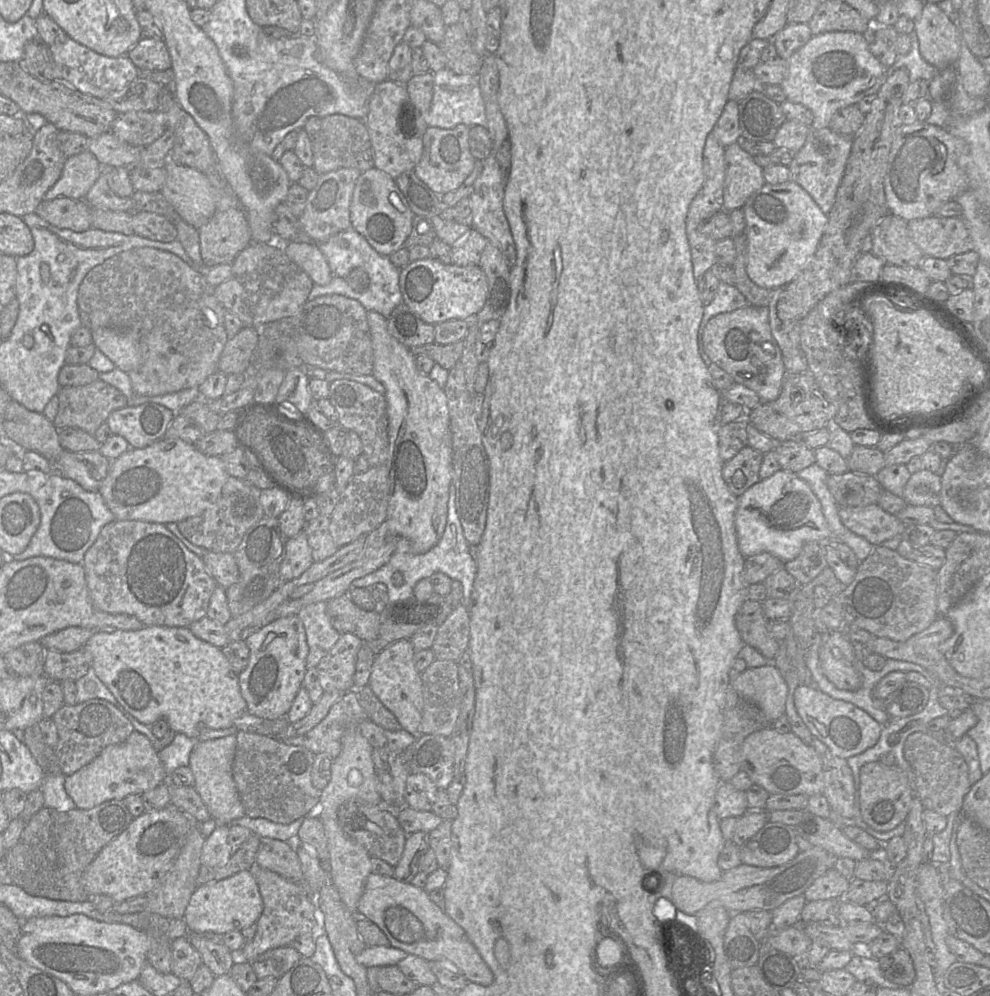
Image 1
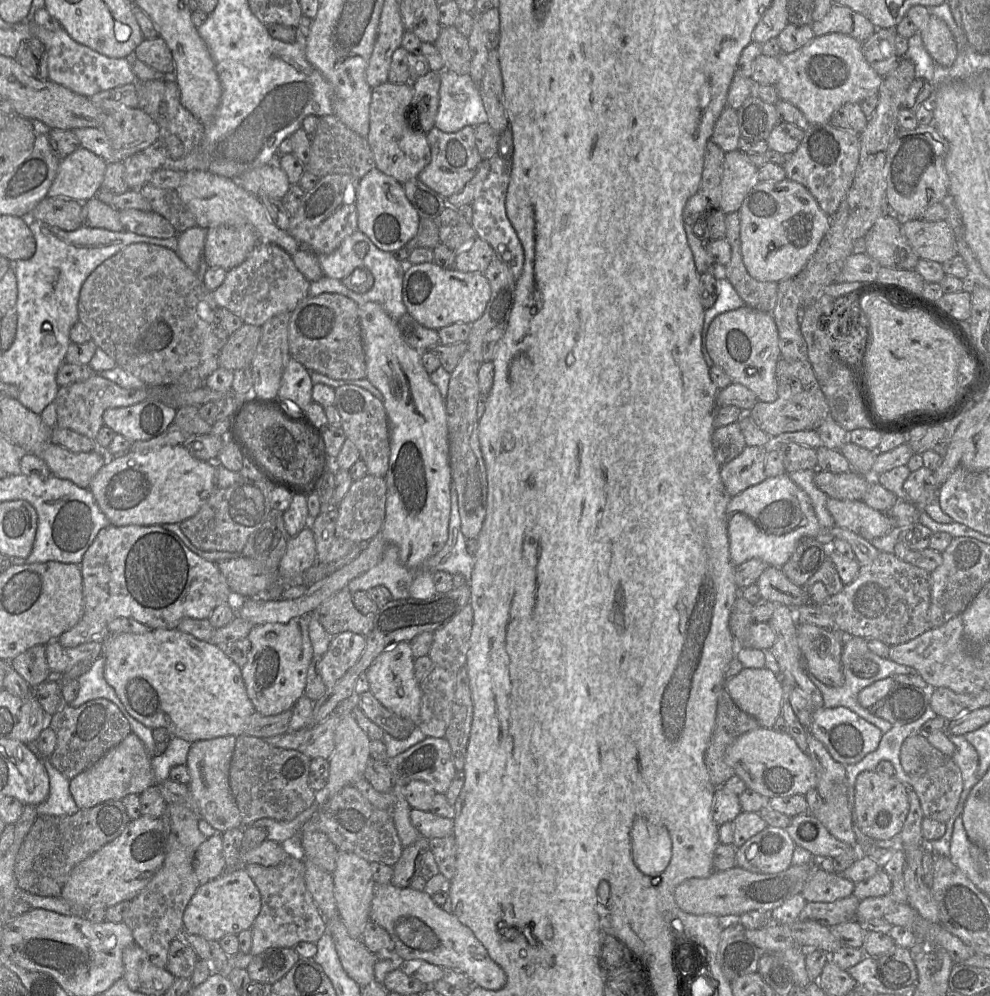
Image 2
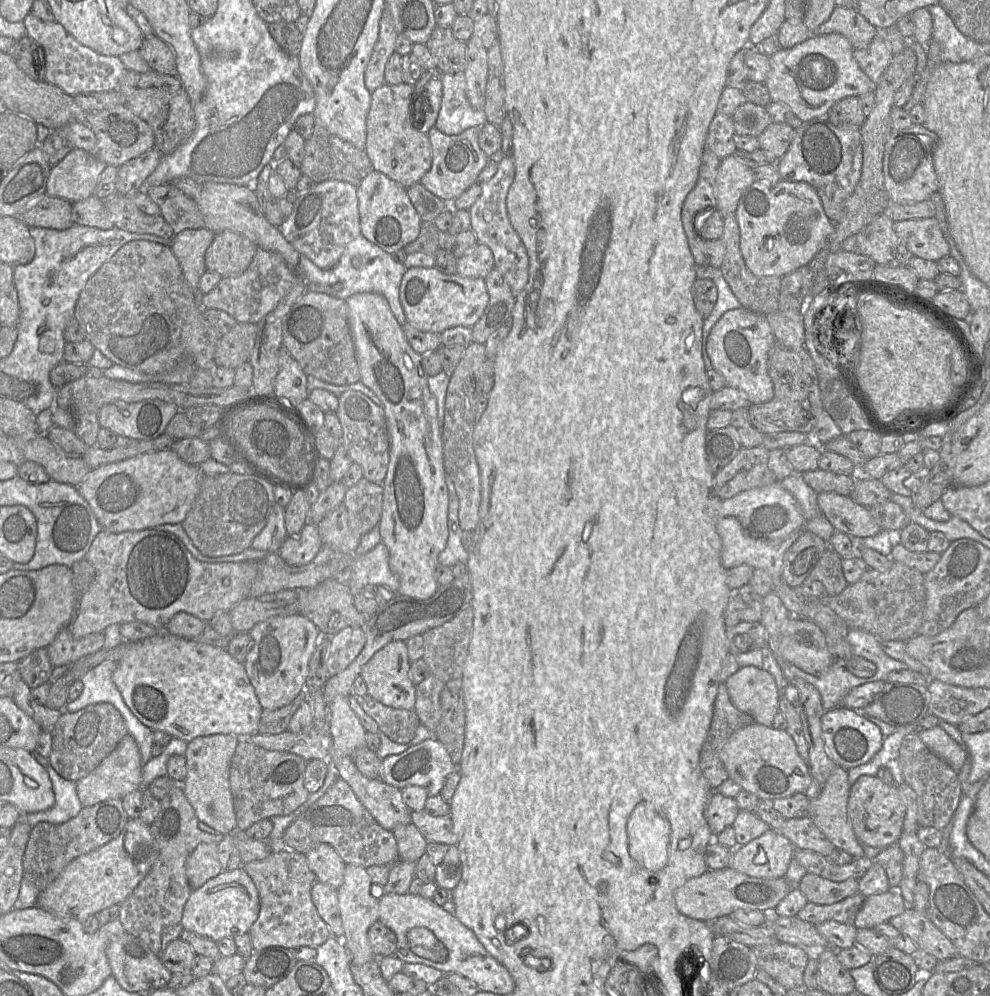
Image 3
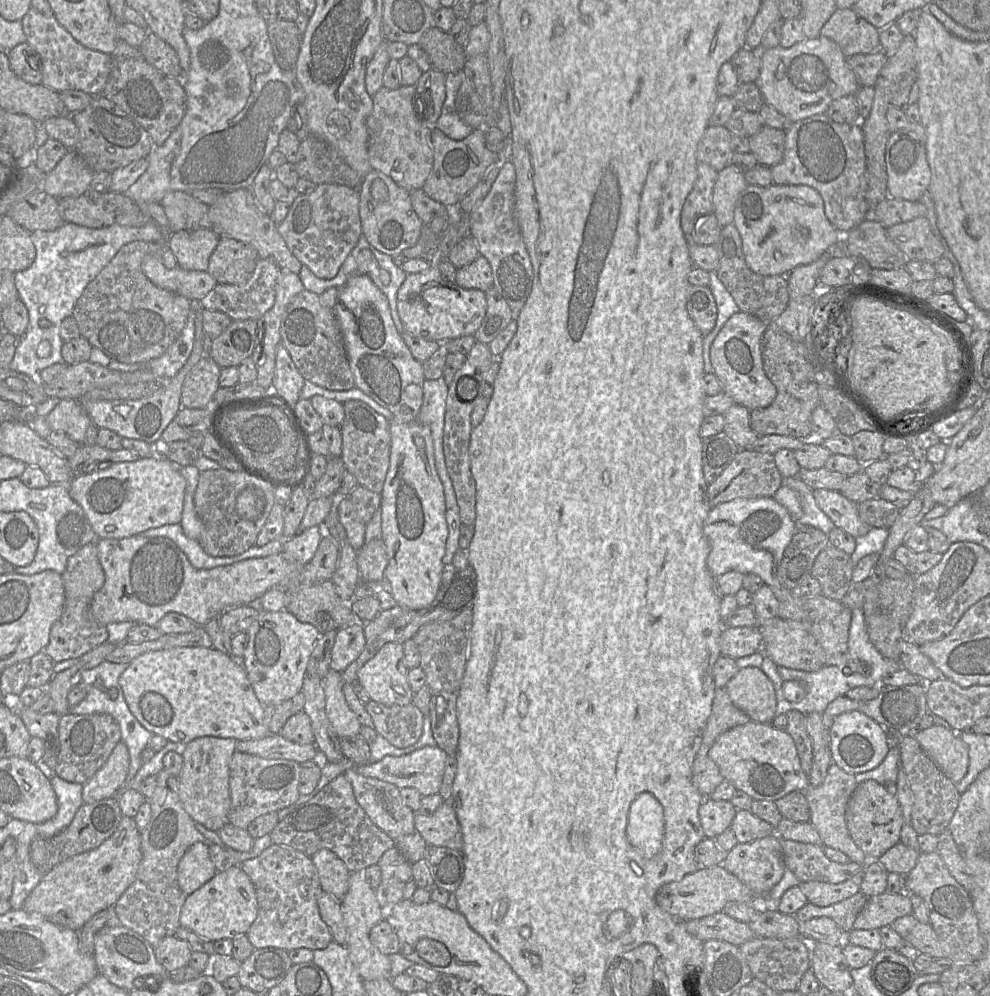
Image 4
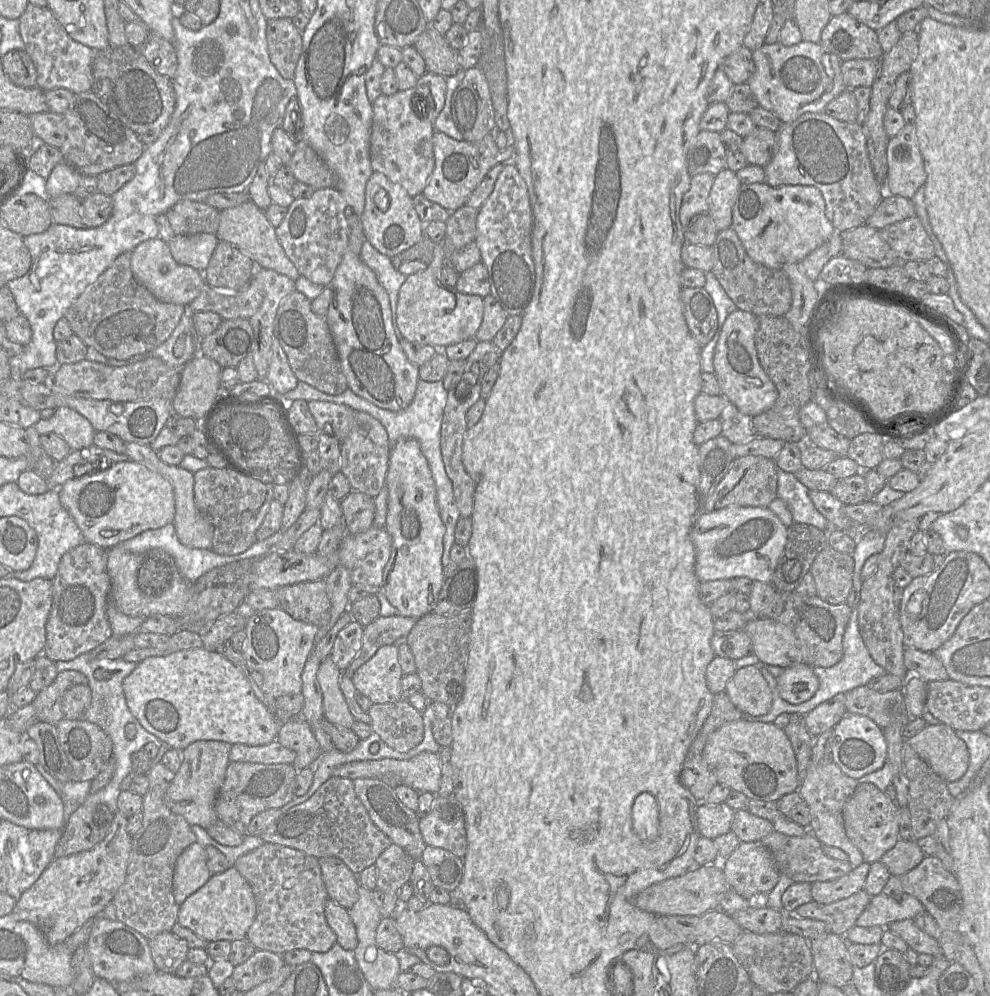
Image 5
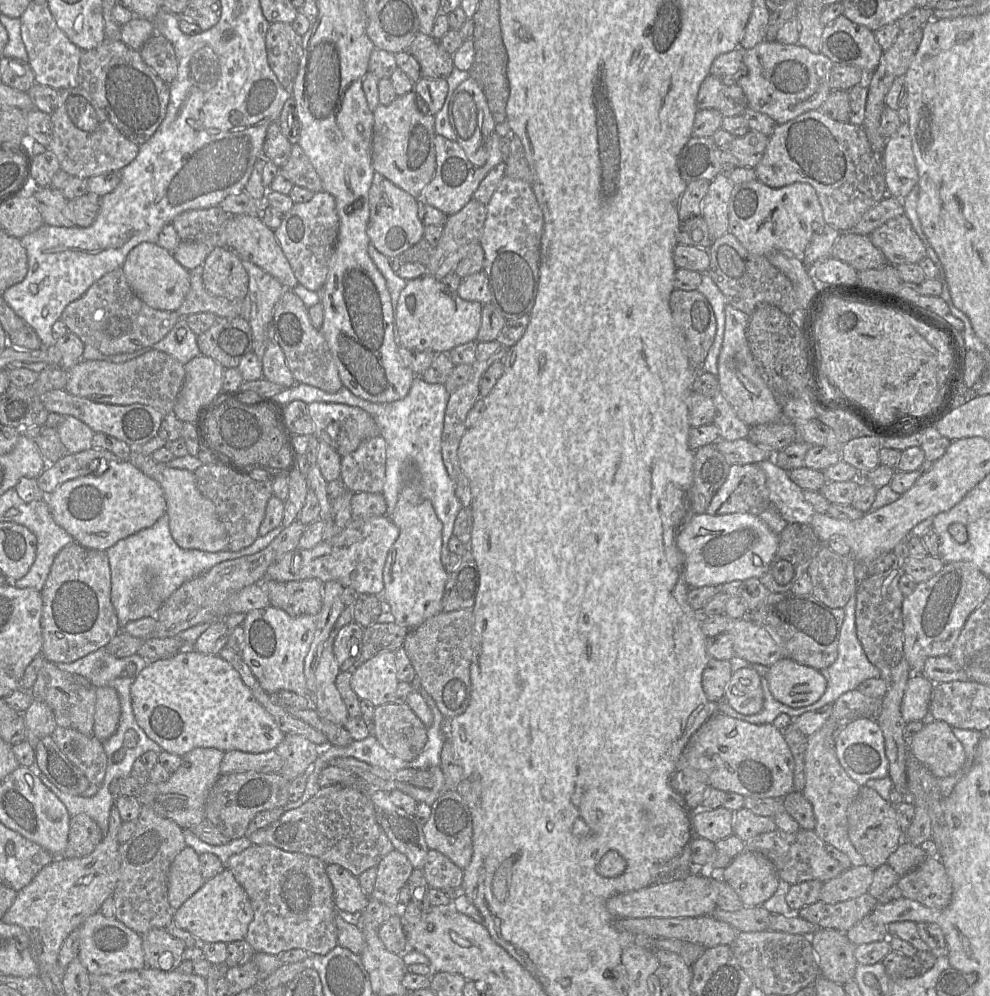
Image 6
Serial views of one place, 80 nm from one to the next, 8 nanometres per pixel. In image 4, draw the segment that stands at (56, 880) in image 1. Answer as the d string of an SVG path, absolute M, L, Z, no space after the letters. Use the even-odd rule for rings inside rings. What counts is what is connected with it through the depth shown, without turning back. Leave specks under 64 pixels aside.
M116 798L103 799L92 804L83 804L72 822L62 831L51 837L36 837L30 844L29 854L32 863L44 877L58 863L99 847L117 830L123 817Z

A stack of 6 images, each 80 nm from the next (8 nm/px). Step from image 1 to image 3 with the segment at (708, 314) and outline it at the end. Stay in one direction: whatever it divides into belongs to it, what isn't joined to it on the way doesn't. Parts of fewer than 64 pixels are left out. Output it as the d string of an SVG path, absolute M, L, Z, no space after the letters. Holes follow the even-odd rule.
M717 275L717 277L714 277L712 280L717 286L718 298L713 310L708 317L704 319L702 331L702 357L707 371L713 369L713 365L708 356L706 347L707 339L711 329L726 311L737 309L742 306L740 301L732 292L723 275Z

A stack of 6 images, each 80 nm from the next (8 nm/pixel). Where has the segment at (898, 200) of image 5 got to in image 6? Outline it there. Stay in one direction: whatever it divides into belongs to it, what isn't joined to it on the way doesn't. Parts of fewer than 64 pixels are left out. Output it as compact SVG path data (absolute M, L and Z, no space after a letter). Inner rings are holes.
M886 195L879 203L869 209L850 231L860 235L870 235L888 220L903 214L902 200Z

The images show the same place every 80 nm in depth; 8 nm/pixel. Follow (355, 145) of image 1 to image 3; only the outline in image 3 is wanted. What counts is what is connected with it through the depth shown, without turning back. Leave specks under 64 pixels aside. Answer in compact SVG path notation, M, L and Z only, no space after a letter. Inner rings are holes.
M315 125L312 135L305 140L304 158L300 163L301 173L316 183L326 180L339 180L358 186L362 179L374 170L365 150L330 133L322 126Z

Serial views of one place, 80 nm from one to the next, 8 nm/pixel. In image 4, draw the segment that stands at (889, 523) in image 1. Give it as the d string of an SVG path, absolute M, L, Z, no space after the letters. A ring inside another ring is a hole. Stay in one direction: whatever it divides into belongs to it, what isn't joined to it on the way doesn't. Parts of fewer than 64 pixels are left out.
M816 489L812 492L818 507L830 518L835 527L854 538L867 534L872 528L859 517L858 503L850 501L839 491Z

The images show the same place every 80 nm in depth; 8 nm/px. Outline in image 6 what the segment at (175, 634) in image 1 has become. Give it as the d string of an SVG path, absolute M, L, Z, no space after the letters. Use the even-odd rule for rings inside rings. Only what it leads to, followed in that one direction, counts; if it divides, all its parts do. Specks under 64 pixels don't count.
M193 648L148 662L131 685L131 700L146 735L162 750L181 757L195 748L266 752L286 735L229 662Z

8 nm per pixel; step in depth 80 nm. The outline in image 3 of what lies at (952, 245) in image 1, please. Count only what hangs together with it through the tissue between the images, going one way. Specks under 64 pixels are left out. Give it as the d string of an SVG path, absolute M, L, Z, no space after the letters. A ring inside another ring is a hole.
M935 217L894 222L896 234L915 257L931 261L950 255L950 247Z

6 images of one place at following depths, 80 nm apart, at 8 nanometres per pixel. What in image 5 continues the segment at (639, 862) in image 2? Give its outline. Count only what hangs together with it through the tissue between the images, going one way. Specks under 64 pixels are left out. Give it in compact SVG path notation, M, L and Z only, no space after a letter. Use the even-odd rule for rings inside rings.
M647 792L639 794L632 806L632 826L637 836L645 842L658 837L659 806L655 797Z

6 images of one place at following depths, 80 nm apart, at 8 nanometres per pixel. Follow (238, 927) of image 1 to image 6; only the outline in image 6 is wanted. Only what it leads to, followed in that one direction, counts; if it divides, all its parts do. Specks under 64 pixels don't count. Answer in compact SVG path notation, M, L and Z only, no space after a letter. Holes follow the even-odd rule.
M224 869L204 885L174 912L175 924L191 933L200 943L245 940L254 912L249 897L229 869Z

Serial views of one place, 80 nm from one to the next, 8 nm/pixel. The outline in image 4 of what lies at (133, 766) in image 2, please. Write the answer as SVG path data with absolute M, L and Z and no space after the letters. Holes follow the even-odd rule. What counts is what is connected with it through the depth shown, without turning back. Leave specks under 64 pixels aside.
M120 741L106 763L83 784L83 802L92 804L116 796L125 787L129 764L128 748L123 741Z

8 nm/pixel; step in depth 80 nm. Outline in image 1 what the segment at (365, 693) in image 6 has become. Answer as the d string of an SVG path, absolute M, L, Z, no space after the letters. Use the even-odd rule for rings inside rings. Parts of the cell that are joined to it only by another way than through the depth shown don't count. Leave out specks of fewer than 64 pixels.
M400 639L390 644L376 655L368 685L381 703L397 718L402 728L418 739L421 736L423 694L421 673L415 668L414 654L410 639Z

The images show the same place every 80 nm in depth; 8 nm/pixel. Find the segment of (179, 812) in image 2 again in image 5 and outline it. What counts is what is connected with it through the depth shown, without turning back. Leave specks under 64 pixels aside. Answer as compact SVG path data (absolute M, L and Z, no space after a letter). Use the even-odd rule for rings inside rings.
M160 762L145 775L149 779L149 790L143 796L142 827L132 837L126 879L116 892L113 904L117 920L149 940L162 932L171 932L177 923L180 906L174 899L172 889L174 868L178 857L197 842L197 837L191 825L182 816L174 814L164 802L175 773Z

